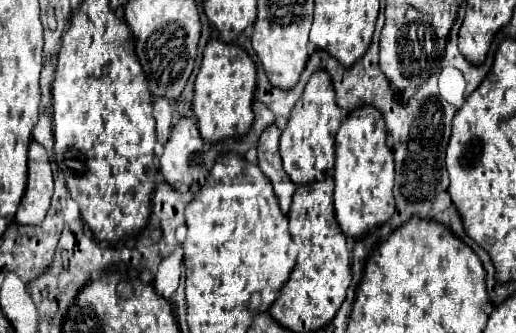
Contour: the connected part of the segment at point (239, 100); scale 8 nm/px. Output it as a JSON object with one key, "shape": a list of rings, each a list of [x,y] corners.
{"shape":[[[211,40],[205,46],[203,62],[195,78],[195,98],[193,112],[203,140],[221,142],[225,138],[245,136],[253,124],[253,104],[255,98],[255,64],[245,50],[235,44],[225,44],[221,40]]]}

